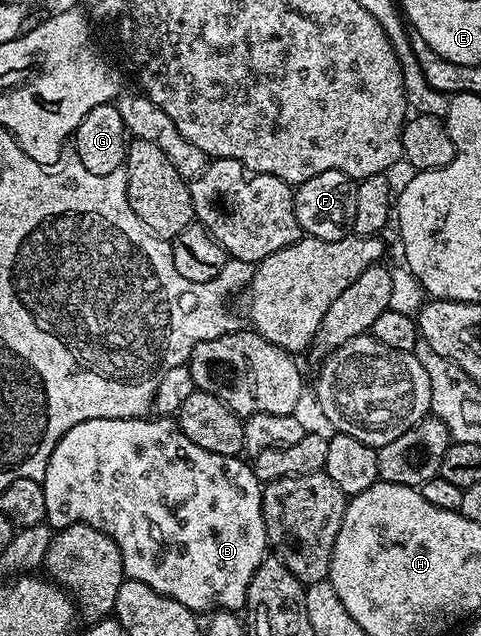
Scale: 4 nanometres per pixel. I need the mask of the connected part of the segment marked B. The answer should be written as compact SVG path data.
M159 415L156 421L147 421L143 417L126 417L125 419L85 419L65 435L53 447L53 455L49 455L49 463L45 467L42 479L45 491L46 524L52 530L58 531L70 525L88 525L105 535L109 535L116 543L123 556L123 572L130 580L140 581L153 591L166 597L177 599L185 607L189 607L197 615L203 615L206 609L210 611L239 611L247 605L247 588L253 575L259 570L259 564L268 556L267 532L263 518L263 485L257 479L254 468L247 465L239 457L226 457L213 451L205 451L205 447L197 447L193 439L189 439L179 430L178 420L167 415Z

